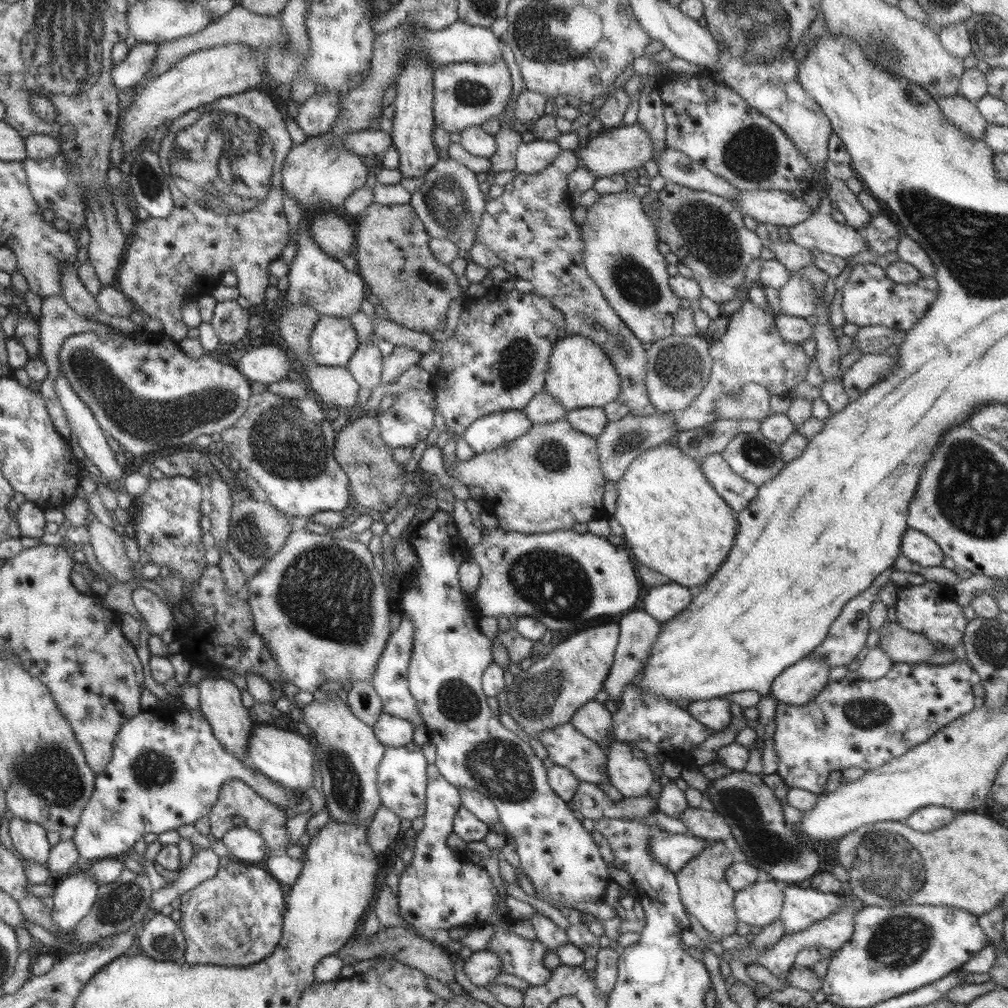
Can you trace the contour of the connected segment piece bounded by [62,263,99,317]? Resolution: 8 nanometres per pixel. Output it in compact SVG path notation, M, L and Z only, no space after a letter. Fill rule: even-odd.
M76 265L63 268L63 289L62 296L66 299L68 306L80 316L94 316L99 310L96 297L88 292L88 289L81 281L77 273Z

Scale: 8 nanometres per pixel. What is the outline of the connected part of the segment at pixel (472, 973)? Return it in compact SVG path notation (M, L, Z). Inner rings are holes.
M488 951L473 952L464 962L464 972L477 987L488 987L502 973L502 960Z

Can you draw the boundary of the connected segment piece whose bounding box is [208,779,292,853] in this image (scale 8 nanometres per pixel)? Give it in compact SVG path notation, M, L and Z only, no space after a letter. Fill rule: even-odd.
M232 779L222 785L218 800L208 814L211 833L216 839L222 839L230 829L246 826L255 830L266 841L271 853L279 853L280 848L291 846L286 832L286 808L280 808L262 798L251 786L238 779Z

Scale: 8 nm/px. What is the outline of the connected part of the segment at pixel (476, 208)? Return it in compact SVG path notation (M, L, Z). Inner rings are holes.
M444 158L430 168L420 181L409 202L424 223L430 238L447 238L459 249L469 252L476 241L477 230L487 200L480 191L476 173L454 159Z

